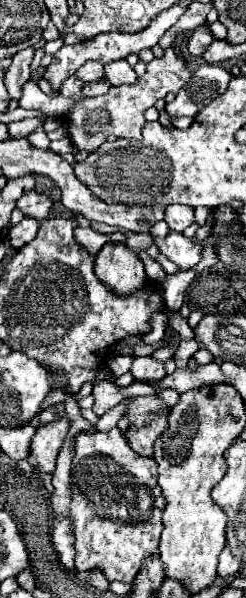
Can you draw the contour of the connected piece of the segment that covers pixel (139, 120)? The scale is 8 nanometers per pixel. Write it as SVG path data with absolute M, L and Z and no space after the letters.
M173 48L165 50L163 58L155 58L147 64L147 72L139 76L135 84L121 84L121 86L111 86L111 90L105 96L97 98L81 98L81 86L83 82L77 76L71 76L71 80L63 82L61 94L63 96L73 96L77 100L75 108L67 114L69 118L69 136L75 142L75 146L87 154L95 152L103 142L107 142L109 136L117 138L135 138L139 140L141 128L145 126L145 110L151 108L157 100L165 98L169 92L179 92L183 84L189 80L191 72L187 70L185 62L175 56Z

